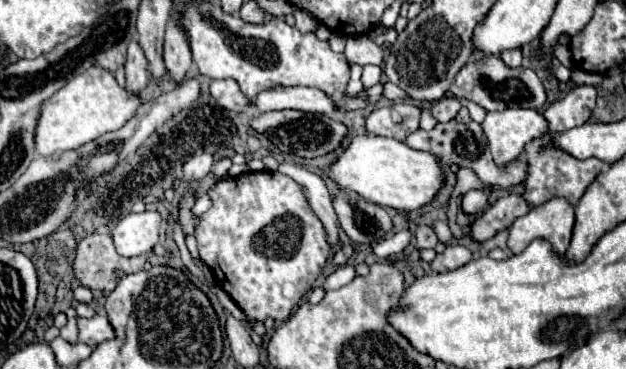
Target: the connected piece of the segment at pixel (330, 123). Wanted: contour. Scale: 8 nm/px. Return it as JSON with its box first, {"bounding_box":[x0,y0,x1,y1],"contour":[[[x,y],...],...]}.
{"bounding_box":[250,110,348,158],"contour":[[[300,110],[266,112],[258,118],[254,118],[250,126],[256,132],[264,134],[282,152],[288,152],[288,154],[292,152],[294,156],[300,156],[300,158],[318,158],[318,156],[330,154],[336,148],[340,148],[340,142],[348,134],[348,128],[334,118],[330,118],[326,114],[308,114],[308,112],[300,112]]]}

